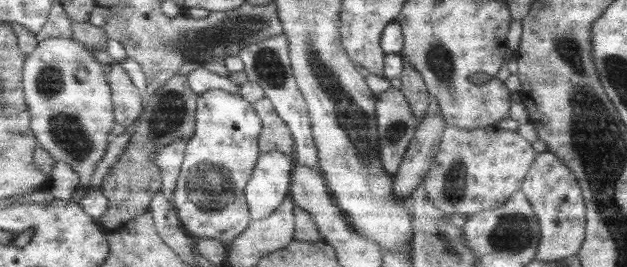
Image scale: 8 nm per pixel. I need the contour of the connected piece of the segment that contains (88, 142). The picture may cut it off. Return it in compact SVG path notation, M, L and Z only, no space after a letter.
M48 38L42 40L37 48L26 55L23 71L23 92L25 102L31 112L31 130L35 132L36 142L56 161L70 164L79 175L80 184L72 200L78 201L87 194L90 178L95 173L97 163L103 158L105 148L111 139L111 128L115 124L112 90L106 79L108 67L97 62L81 42L73 38Z

